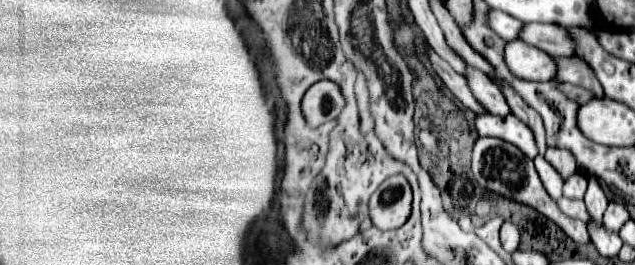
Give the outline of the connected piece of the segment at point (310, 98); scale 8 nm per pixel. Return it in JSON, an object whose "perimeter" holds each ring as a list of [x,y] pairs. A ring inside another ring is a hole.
{"perimeter":[[[327,79],[311,85],[303,97],[303,115],[311,127],[319,127],[329,119],[337,119],[343,107],[345,99],[339,85]]]}

